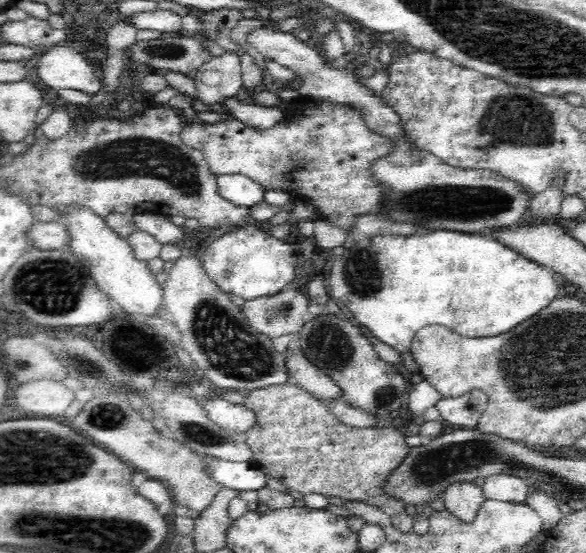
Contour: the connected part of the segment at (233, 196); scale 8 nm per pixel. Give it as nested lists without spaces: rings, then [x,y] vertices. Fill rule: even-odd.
[[[241,174],[217,176],[215,184],[219,197],[235,207],[250,208],[264,200],[265,190]]]

